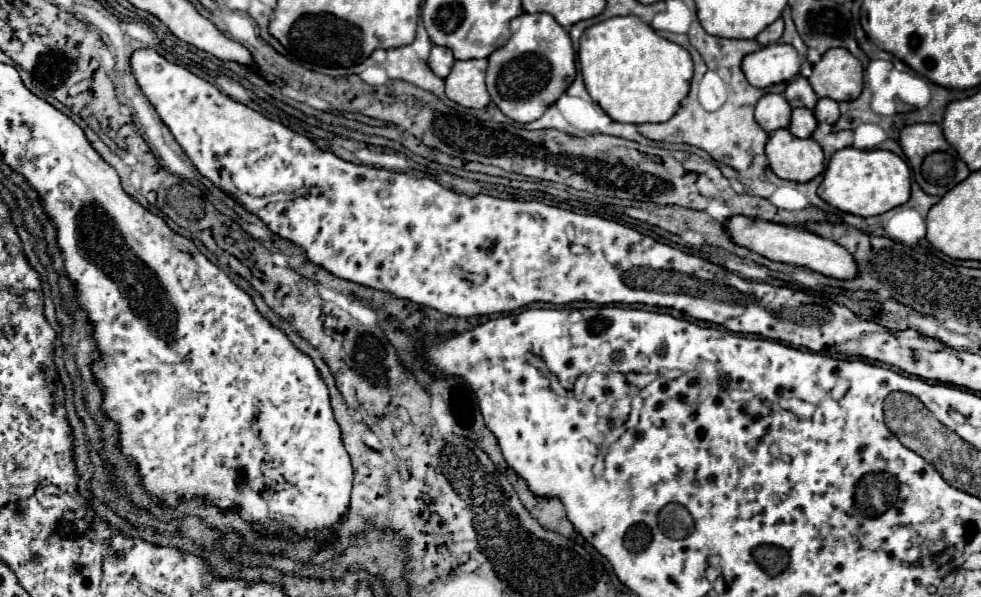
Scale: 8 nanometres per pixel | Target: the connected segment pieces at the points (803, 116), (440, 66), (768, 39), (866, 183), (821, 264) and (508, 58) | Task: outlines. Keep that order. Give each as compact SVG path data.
M795 108L791 114L791 124L789 124L789 132L797 138L809 138L813 134L813 130L817 128L817 120L813 116L811 110L805 108Z
M433 46L433 48L431 48L429 68L431 68L439 78L447 78L453 62L455 62L455 58L453 58L453 52L451 52L449 48L441 48L441 46Z
M779 18L777 22L773 22L771 26L767 26L755 40L761 44L761 46L769 46L769 44L775 44L783 34L783 20Z
M843 148L837 150L825 170L823 182L817 188L821 200L833 208L857 216L877 216L885 214L909 200L911 194L911 172L905 160L889 150L857 150Z
M747 216L729 218L725 222L725 230L729 232L731 240L737 246L745 246L751 252L761 254L769 260L805 266L813 272L819 272L819 274L831 276L831 278L839 278L839 280L853 278L853 256L843 246L837 246L835 242L829 242L827 238L821 238L817 234L809 234L807 230L767 222L767 220L761 220L761 218L747 218Z
M527 14L513 18L509 24L509 42L489 56L487 90L493 104L519 124L537 120L575 80L575 52L569 34L551 14Z

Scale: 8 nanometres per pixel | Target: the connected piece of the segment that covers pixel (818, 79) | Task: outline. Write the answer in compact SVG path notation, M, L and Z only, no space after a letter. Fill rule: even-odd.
M831 48L813 66L809 78L819 98L855 100L863 90L863 64L845 48Z

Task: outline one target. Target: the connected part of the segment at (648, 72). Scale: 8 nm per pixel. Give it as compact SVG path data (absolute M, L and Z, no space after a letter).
M615 16L589 26L579 40L585 88L615 122L667 122L689 92L693 62L689 52L661 38L637 16Z

